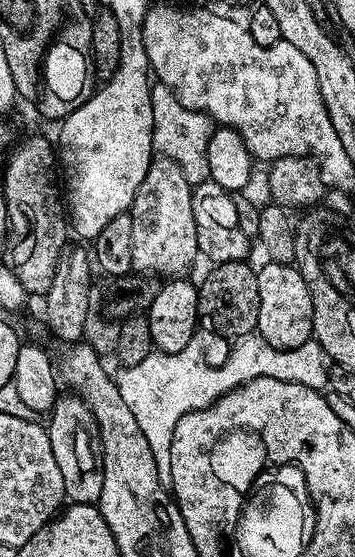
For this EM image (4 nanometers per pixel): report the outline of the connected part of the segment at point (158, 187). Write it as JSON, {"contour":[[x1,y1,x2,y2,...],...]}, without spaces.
{"contour":[[163,157,152,162,130,208,134,221,132,266,137,272,157,277,180,277,198,259,192,192,193,188,178,164]]}

